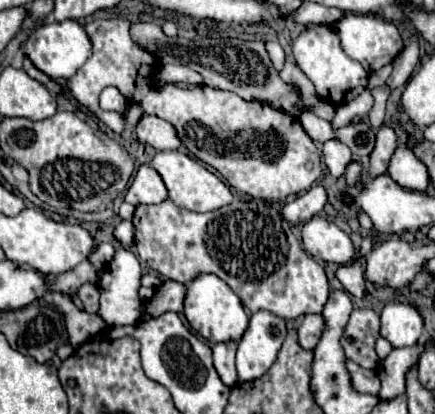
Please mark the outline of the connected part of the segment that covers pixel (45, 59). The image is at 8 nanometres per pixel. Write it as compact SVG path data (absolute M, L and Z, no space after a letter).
M64 20L64 22L52 22L38 26L28 40L22 44L24 56L46 76L50 78L70 78L90 56L90 40L84 32L84 26L80 26L76 20Z

